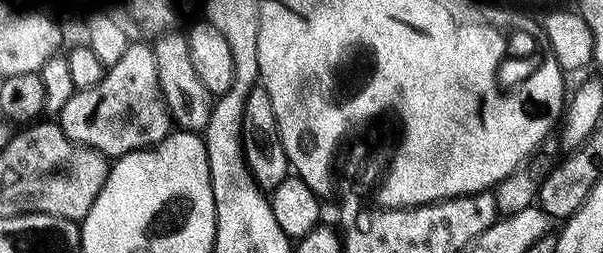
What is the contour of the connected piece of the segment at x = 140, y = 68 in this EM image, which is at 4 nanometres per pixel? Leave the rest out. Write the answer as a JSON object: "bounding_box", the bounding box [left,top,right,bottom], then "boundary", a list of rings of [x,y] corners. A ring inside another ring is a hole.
{"bounding_box":[58,43,170,158],"boundary":[[[151,43],[136,44],[129,46],[122,58],[116,65],[105,71],[103,78],[97,84],[89,88],[81,88],[62,106],[58,113],[60,129],[75,144],[85,144],[87,148],[93,148],[109,158],[119,158],[127,152],[138,152],[151,148],[160,143],[170,132],[170,117],[168,107],[162,98],[162,90],[158,86],[158,62],[156,61],[156,50]]]}

